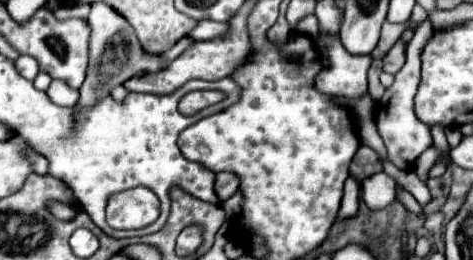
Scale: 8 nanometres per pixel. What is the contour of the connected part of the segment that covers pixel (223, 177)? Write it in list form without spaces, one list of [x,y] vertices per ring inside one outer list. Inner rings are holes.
[[[219,172],[217,174],[217,196],[223,200],[227,200],[237,188],[239,188],[239,176],[233,172]]]

